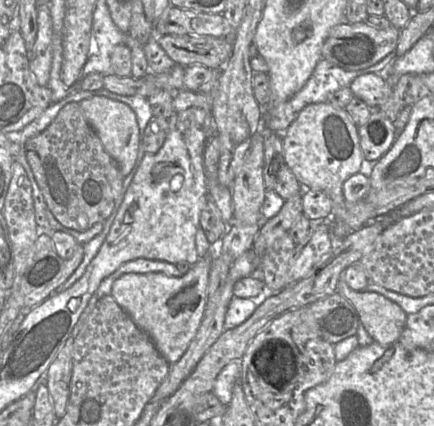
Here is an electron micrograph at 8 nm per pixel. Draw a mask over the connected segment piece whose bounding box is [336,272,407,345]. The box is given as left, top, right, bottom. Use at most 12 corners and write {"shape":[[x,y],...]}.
{"shape":[[340,276],[336,293],[351,302],[375,343],[398,341],[407,314],[376,292],[352,290]]}

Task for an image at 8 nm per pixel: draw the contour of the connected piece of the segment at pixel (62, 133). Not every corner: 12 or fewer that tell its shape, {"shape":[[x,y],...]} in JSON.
{"shape":[[66,104],[24,150],[47,208],[82,232],[124,177]]}

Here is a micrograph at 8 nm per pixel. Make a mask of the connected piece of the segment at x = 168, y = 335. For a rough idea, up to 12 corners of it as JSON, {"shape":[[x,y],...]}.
{"shape":[[210,253],[182,276],[127,273],[110,295],[169,364],[203,319]]}

